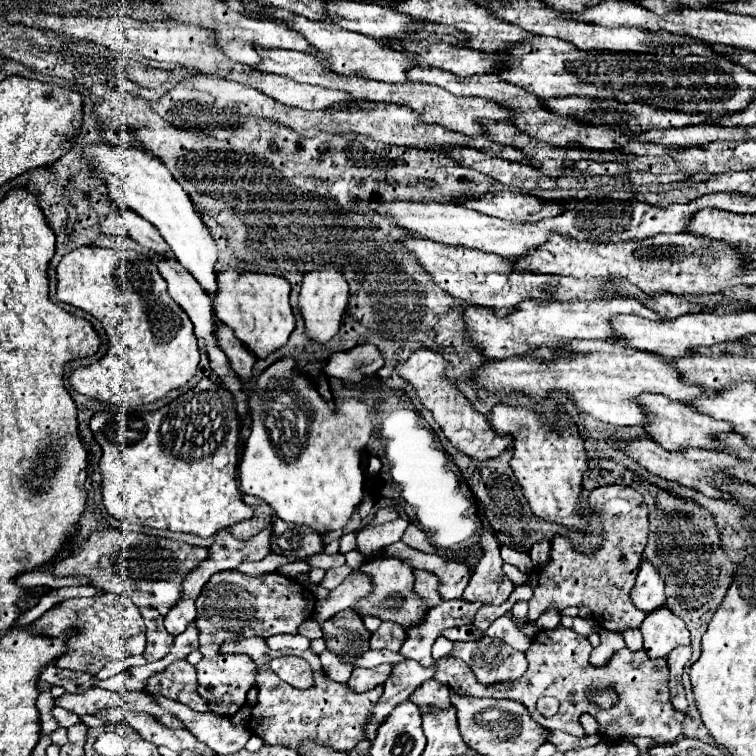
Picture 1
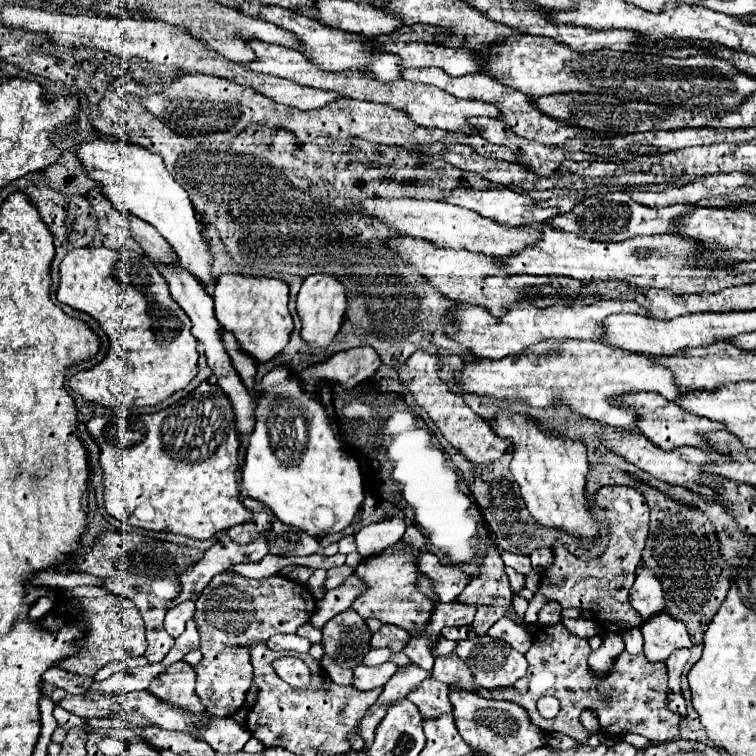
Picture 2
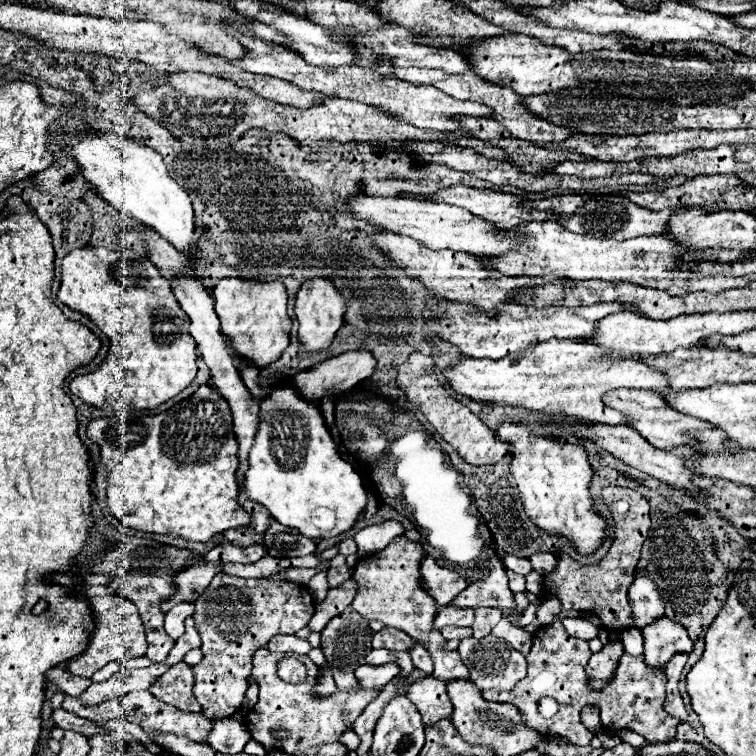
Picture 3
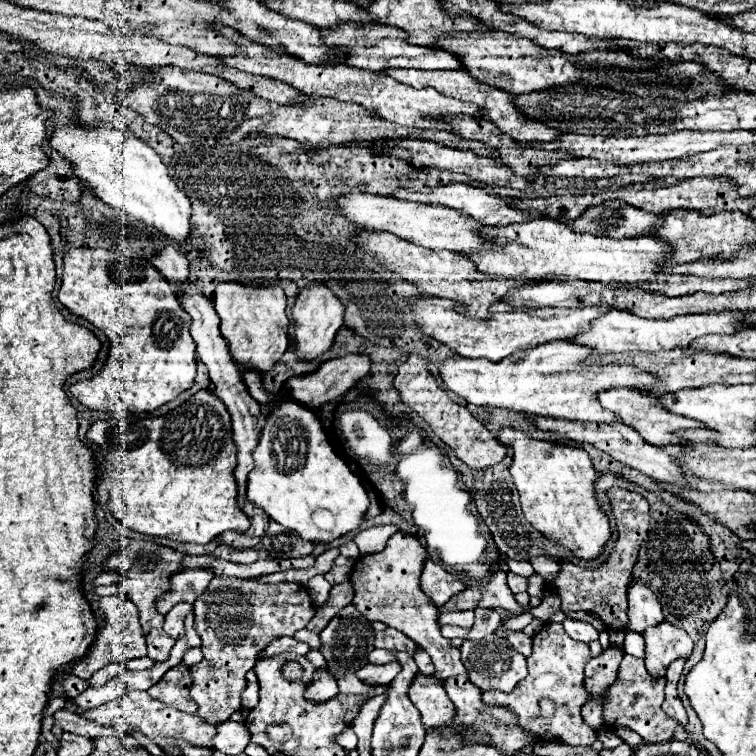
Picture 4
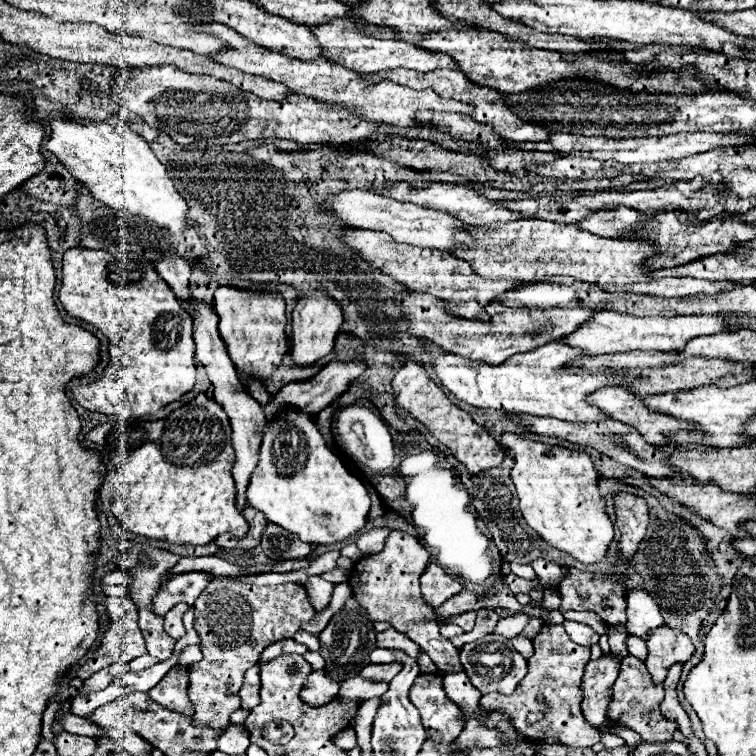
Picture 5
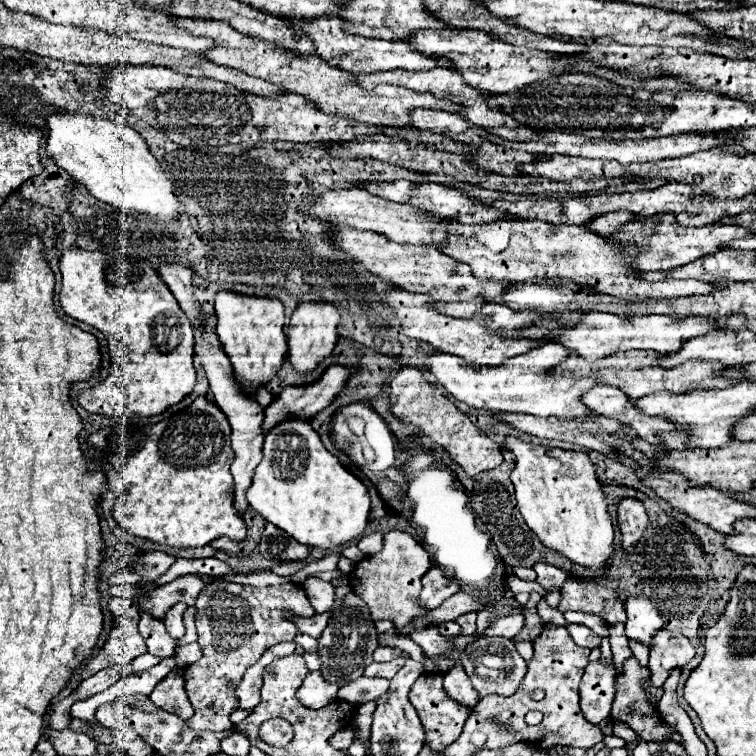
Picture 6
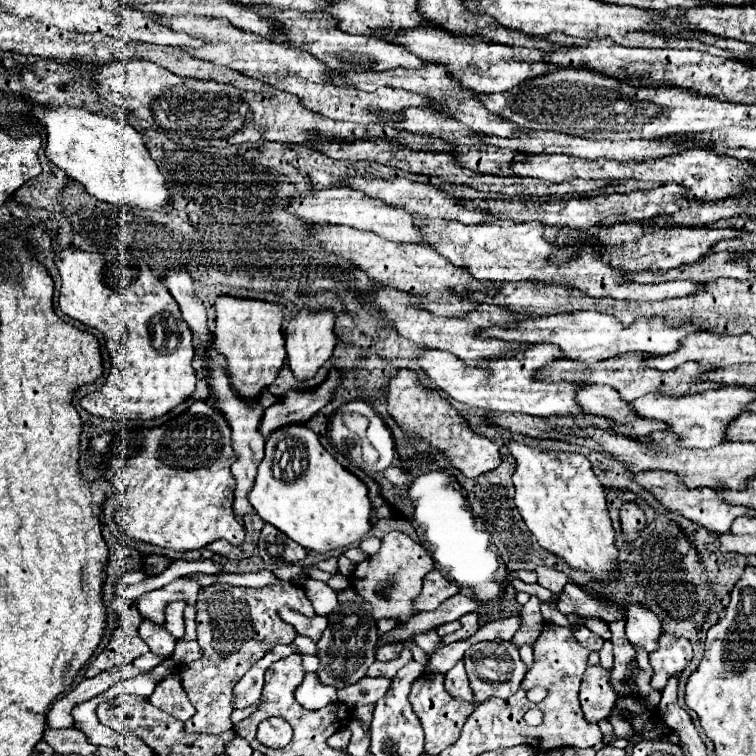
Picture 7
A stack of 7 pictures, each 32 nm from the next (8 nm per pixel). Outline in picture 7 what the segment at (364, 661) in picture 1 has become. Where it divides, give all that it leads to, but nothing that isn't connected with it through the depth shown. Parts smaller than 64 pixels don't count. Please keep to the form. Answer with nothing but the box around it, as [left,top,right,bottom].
[376,644,402,660]

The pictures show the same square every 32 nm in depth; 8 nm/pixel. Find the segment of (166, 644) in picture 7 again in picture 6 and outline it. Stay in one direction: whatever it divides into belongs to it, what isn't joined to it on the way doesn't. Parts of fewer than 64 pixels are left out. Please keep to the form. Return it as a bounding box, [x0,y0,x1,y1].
[140,610,176,660]

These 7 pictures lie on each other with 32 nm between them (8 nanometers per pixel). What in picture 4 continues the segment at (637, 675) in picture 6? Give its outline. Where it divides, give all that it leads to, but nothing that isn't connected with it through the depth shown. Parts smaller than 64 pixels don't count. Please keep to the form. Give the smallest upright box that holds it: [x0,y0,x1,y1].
[602,654,676,742]

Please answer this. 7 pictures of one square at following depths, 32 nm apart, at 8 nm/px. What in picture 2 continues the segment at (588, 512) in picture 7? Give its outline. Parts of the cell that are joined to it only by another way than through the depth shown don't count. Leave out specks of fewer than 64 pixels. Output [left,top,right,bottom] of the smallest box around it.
[490,410,598,546]

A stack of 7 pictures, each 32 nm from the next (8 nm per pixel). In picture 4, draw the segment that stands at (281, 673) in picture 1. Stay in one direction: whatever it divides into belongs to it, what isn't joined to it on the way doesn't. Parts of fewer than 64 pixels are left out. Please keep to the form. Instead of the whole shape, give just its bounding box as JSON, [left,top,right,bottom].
[282,661,303,681]

